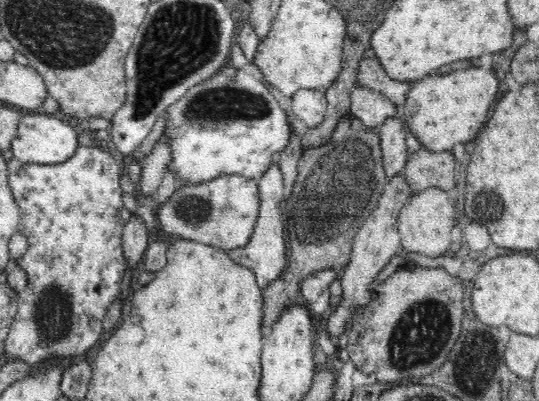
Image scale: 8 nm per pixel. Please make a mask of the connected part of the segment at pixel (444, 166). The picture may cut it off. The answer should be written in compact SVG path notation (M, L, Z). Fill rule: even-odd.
M424 148L408 156L402 174L412 194L436 188L449 191L455 187L456 160L450 151L430 152Z

